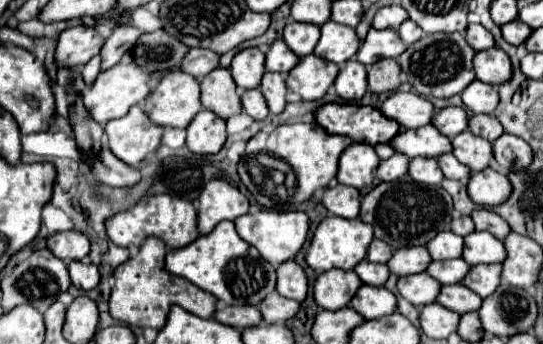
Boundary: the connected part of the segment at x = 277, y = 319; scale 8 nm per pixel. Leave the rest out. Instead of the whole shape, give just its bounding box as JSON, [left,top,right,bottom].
[257,291,299,323]

